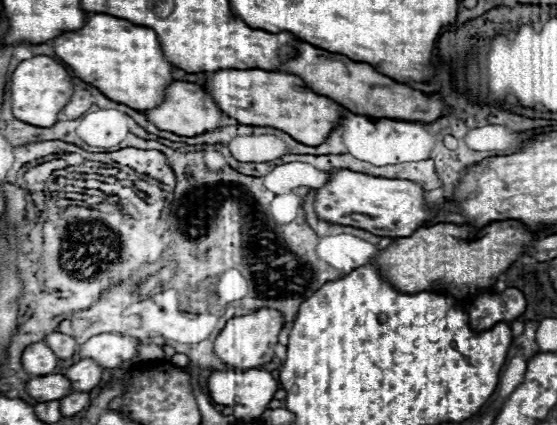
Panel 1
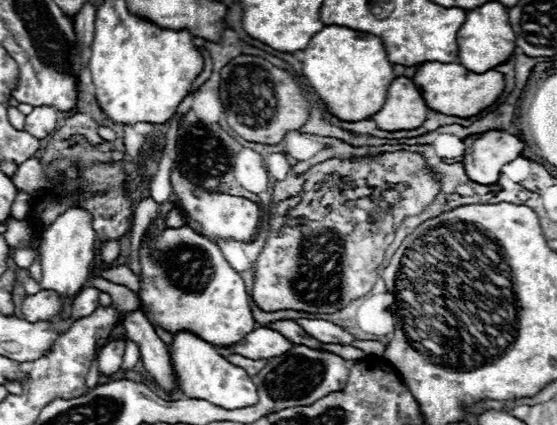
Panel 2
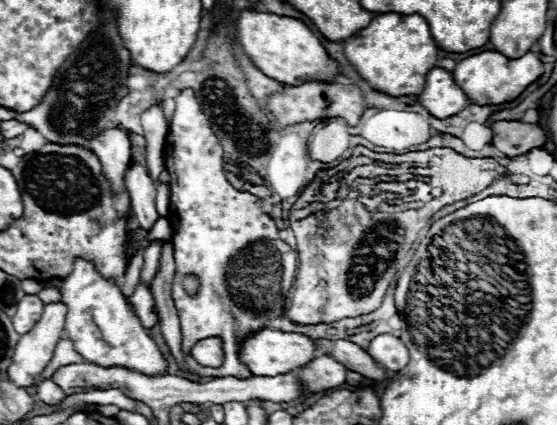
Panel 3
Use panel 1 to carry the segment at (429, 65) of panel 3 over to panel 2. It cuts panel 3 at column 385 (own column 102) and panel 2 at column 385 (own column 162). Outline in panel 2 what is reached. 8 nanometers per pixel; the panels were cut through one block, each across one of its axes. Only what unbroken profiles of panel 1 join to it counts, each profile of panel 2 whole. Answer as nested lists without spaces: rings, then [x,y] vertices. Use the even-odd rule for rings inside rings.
[[[324,26],[300,52],[300,60],[304,78],[338,120],[366,120],[378,112],[386,102],[390,82],[396,78],[378,36],[344,26]]]

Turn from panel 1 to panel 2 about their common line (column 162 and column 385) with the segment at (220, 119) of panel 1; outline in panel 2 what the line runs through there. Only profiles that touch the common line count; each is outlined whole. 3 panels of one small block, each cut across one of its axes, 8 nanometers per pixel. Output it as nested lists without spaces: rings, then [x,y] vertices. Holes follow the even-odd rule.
[[[400,76],[388,86],[384,106],[370,118],[378,124],[378,128],[396,132],[396,130],[414,130],[422,126],[428,114],[430,108],[426,106],[414,82],[410,78]]]

